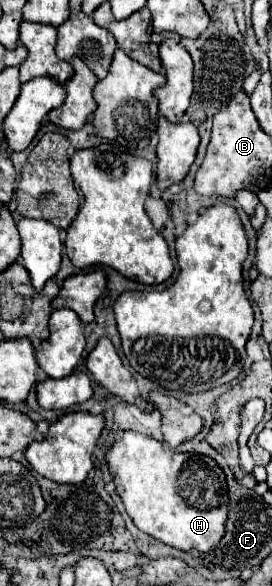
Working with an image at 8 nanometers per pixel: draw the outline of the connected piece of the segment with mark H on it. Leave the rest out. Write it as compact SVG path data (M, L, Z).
M125 431L121 439L117 439L107 451L107 459L109 471L113 473L113 479L117 483L117 493L123 499L129 517L141 531L181 551L197 549L199 553L209 553L219 545L229 521L229 489L223 469L211 457L173 453L171 449L165 449L163 441L157 441L151 435Z

